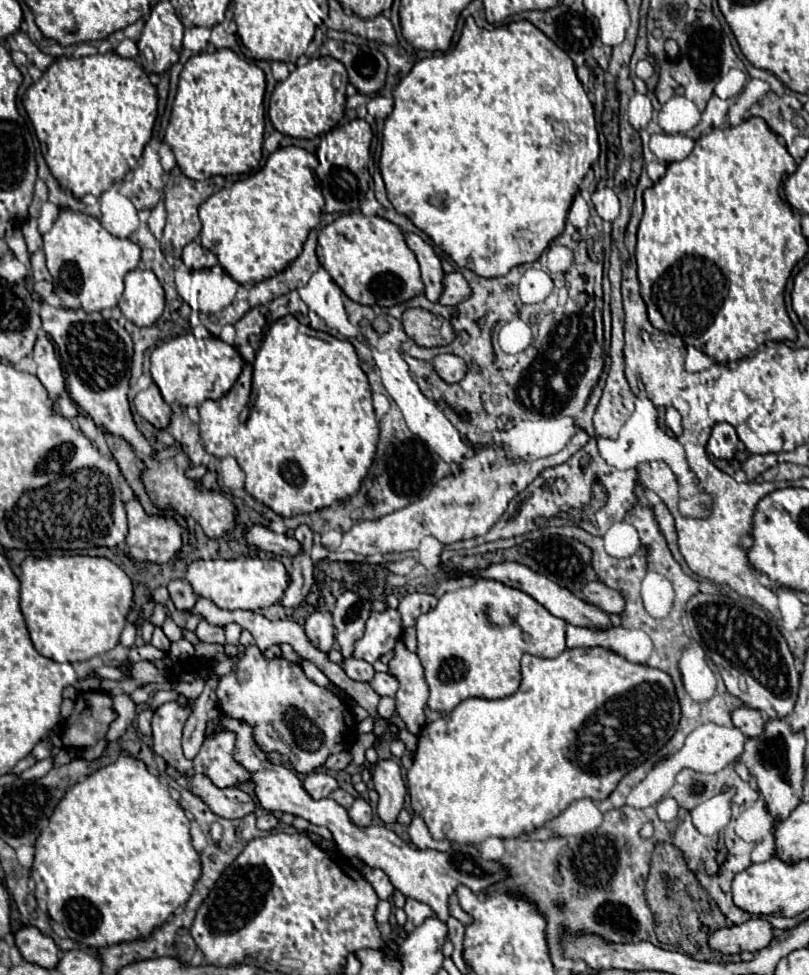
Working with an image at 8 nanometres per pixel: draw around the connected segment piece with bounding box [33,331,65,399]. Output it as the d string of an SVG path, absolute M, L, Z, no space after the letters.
M43 331L37 337L35 349L33 349L33 361L37 363L39 381L49 391L51 399L57 399L65 391L65 379L61 373L61 365L59 365L59 357L55 353L55 347Z

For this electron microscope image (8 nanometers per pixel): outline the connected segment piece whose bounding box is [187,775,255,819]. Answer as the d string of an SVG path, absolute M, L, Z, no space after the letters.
M193 775L187 777L191 787L197 791L197 795L209 805L209 809L225 819L241 819L255 811L255 801L241 791L239 787L227 787L217 789L207 777Z

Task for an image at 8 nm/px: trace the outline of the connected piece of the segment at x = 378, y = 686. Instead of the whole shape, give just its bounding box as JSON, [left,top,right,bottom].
[371,673,399,697]

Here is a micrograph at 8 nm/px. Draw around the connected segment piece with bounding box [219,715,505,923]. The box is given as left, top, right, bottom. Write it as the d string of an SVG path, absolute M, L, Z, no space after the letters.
M223 715L221 729L229 729L237 733L237 745L235 745L235 761L239 761L245 769L253 771L253 781L255 781L255 793L259 803L275 813L291 813L295 817L303 817L309 823L317 825L317 827L325 827L331 831L333 841L337 843L339 851L345 857L359 857L365 865L369 867L379 867L387 873L387 877L391 879L393 887L399 889L405 897L413 897L421 903L427 903L435 915L439 917L441 923L446 923L449 919L449 909L447 909L447 897L455 891L457 885L467 885L469 889L473 889L475 893L487 889L489 885L493 885L495 881L499 881L503 877L503 867L495 861L485 861L481 857L481 853L477 851L477 847L473 845L461 845L461 843L453 843L453 847L445 853L439 851L421 851L417 847L409 847L407 843L403 843L393 831L389 831L385 825L369 825L369 827L359 827L353 825L353 821L349 819L349 813L345 807L341 807L337 801L333 799L319 799L315 801L313 797L309 797L309 793L305 793L305 787L301 783L301 779L297 777L295 771L283 767L283 765L275 765L267 759L267 755L257 747L257 743L253 741L253 733L251 727L245 721L233 719Z

